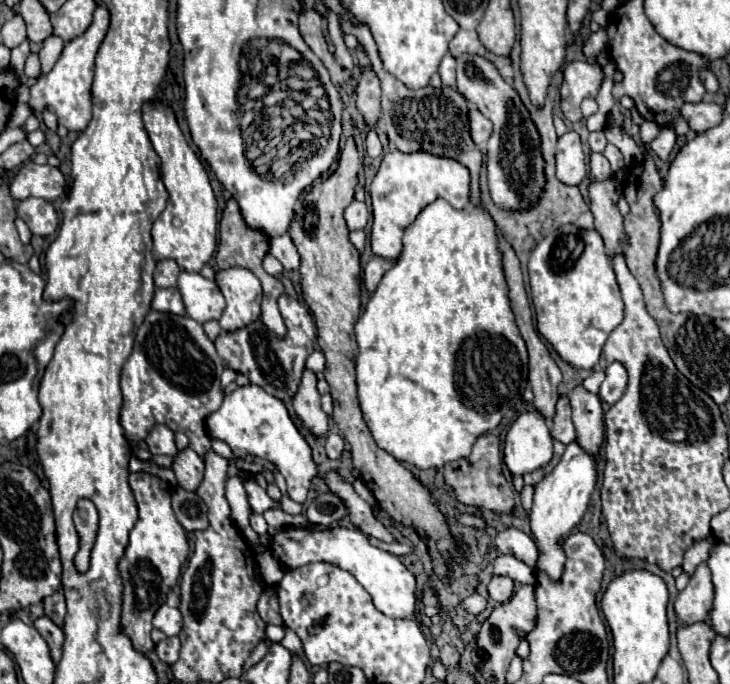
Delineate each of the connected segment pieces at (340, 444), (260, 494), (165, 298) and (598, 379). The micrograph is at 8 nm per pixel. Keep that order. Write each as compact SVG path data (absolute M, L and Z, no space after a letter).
M334 432L328 434L326 442L324 442L324 450L326 450L328 458L332 458L332 460L340 458L340 454L344 450L344 438L340 434L334 434Z
M246 480L246 492L248 492L248 502L252 506L254 514L262 514L270 508L280 508L280 502L272 500L264 488L260 488L254 480Z
M158 288L152 300L152 308L158 312L172 312L178 316L186 314L178 288Z
M594 371L588 378L583 381L583 386L591 393L598 395L600 385L602 384L604 378L604 371Z

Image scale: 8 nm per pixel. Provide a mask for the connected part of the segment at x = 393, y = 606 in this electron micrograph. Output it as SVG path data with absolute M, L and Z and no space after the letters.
M284 528L272 536L272 550L284 568L292 570L310 562L330 562L346 572L350 572L364 590L372 596L374 606L390 618L408 618L416 608L416 580L400 562L398 556L380 550L370 544L368 536L358 528L332 528L328 532L304 530L304 528Z

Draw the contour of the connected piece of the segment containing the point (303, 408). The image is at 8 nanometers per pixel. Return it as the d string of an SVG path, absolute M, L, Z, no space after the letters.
M304 368L298 392L292 398L294 412L302 420L302 424L312 430L316 436L322 436L328 432L328 416L320 408L320 394L316 390L316 374L308 368Z

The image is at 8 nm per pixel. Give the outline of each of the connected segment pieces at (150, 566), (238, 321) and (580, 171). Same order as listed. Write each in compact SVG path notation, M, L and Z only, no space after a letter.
M136 472L130 474L130 486L140 510L140 518L130 532L130 542L120 560L120 576L124 580L124 618L120 622L122 634L126 634L132 646L138 652L154 650L154 642L150 638L152 616L166 602L166 594L178 582L180 568L188 558L188 540L186 532L176 520L170 506L170 486L162 478Z
M228 268L220 270L214 280L226 298L226 310L220 318L222 330L234 332L260 318L262 286L252 272L246 268Z
M566 132L558 138L555 159L556 178L568 186L578 186L586 176L586 164L580 136L576 132Z

